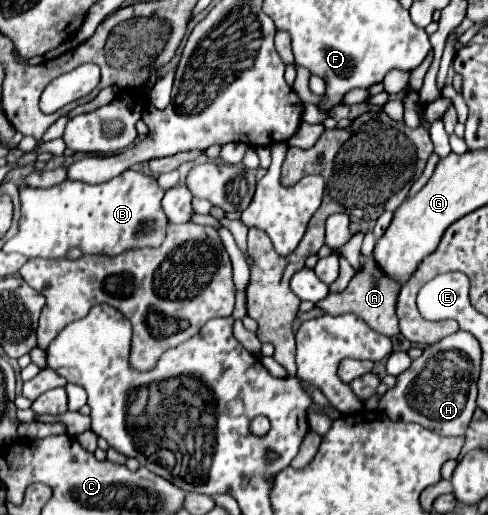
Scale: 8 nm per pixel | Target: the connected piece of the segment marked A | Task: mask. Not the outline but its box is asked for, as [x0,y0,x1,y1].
[317,256,401,338]

